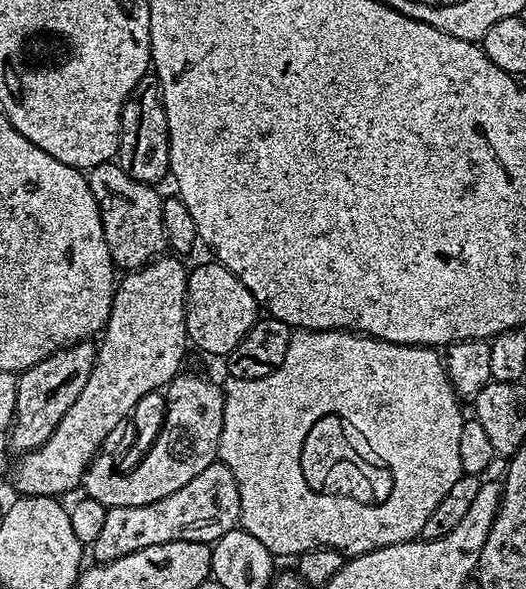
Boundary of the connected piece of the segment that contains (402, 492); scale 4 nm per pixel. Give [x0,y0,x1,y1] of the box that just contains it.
[217,329,464,557]

